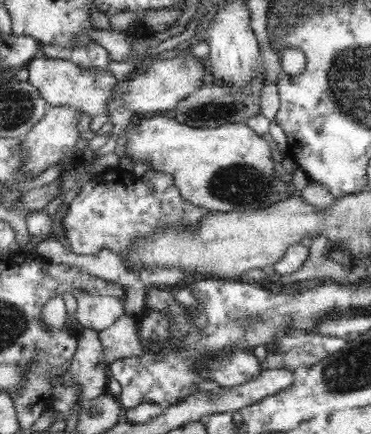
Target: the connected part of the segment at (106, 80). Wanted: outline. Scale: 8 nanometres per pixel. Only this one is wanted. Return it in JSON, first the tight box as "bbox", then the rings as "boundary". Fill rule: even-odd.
{"bbox":[26,52,118,117],"boundary":[[[41,52],[35,54],[26,67],[28,82],[39,91],[49,107],[67,105],[87,112],[91,117],[107,114],[107,98],[113,94],[113,86],[118,82],[110,71],[81,69],[71,61],[47,58]]]}

